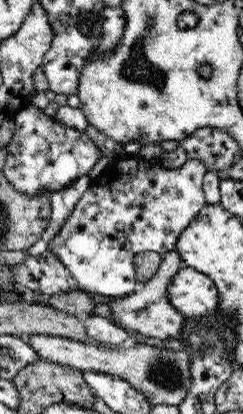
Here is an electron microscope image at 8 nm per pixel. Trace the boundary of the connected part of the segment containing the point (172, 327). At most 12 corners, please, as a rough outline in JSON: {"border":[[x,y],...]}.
{"border":[[164,253],[152,279],[112,300],[120,327],[146,340],[183,341],[184,315],[167,287],[183,265]]}

